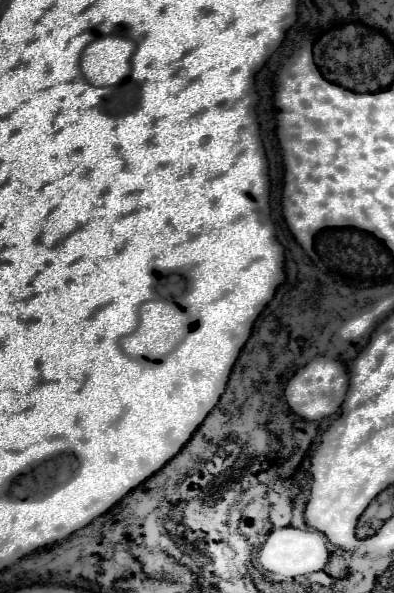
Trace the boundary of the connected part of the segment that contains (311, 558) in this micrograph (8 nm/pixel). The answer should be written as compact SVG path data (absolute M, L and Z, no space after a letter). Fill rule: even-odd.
M283 527L273 529L267 537L267 541L259 547L255 565L269 573L279 573L283 577L299 577L313 571L321 571L329 559L325 535L315 529L295 529L295 527Z

